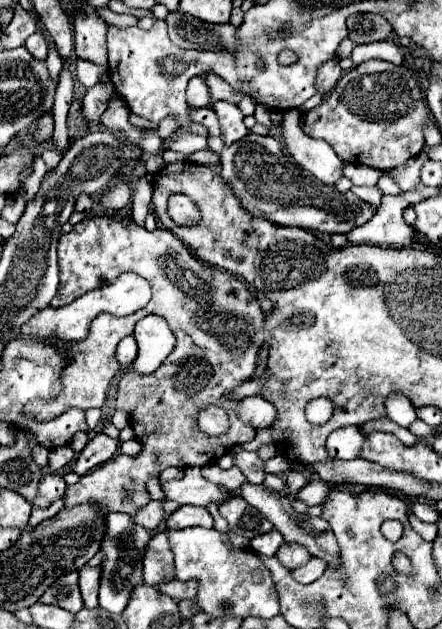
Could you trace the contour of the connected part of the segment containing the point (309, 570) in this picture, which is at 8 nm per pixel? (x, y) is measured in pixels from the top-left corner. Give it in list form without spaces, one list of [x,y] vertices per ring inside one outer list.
[[[312,557],[306,565],[302,565],[302,567],[294,569],[294,571],[292,571],[292,575],[294,575],[294,579],[296,579],[298,583],[308,585],[308,583],[316,581],[316,579],[324,573],[324,569],[326,569],[326,567],[328,567],[328,563],[326,563],[326,561],[320,561],[320,557]]]

